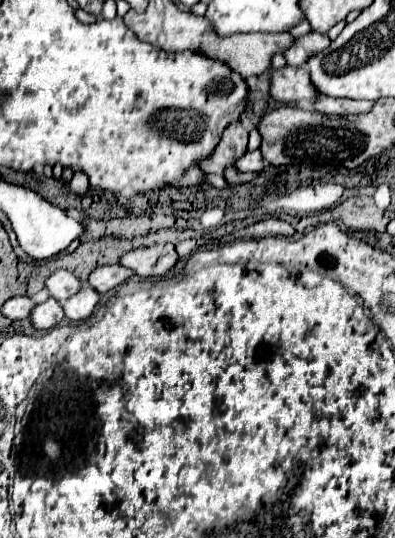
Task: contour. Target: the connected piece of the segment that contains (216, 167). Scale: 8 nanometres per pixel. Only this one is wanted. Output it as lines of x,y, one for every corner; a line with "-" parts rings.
233,122
229,126
229,130
225,130
213,156
199,162
199,166
209,174
221,174
221,176
225,174
227,168
237,170
237,166
235,166
237,158
245,156
245,152
247,152
247,136
249,136
247,128
243,128
241,122

